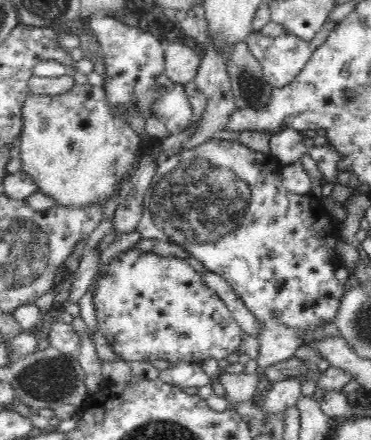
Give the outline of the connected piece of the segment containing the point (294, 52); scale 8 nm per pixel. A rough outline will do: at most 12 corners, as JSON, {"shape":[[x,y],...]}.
{"shape":[[252,31],[245,41],[264,80],[282,90],[313,55],[300,35]]}

